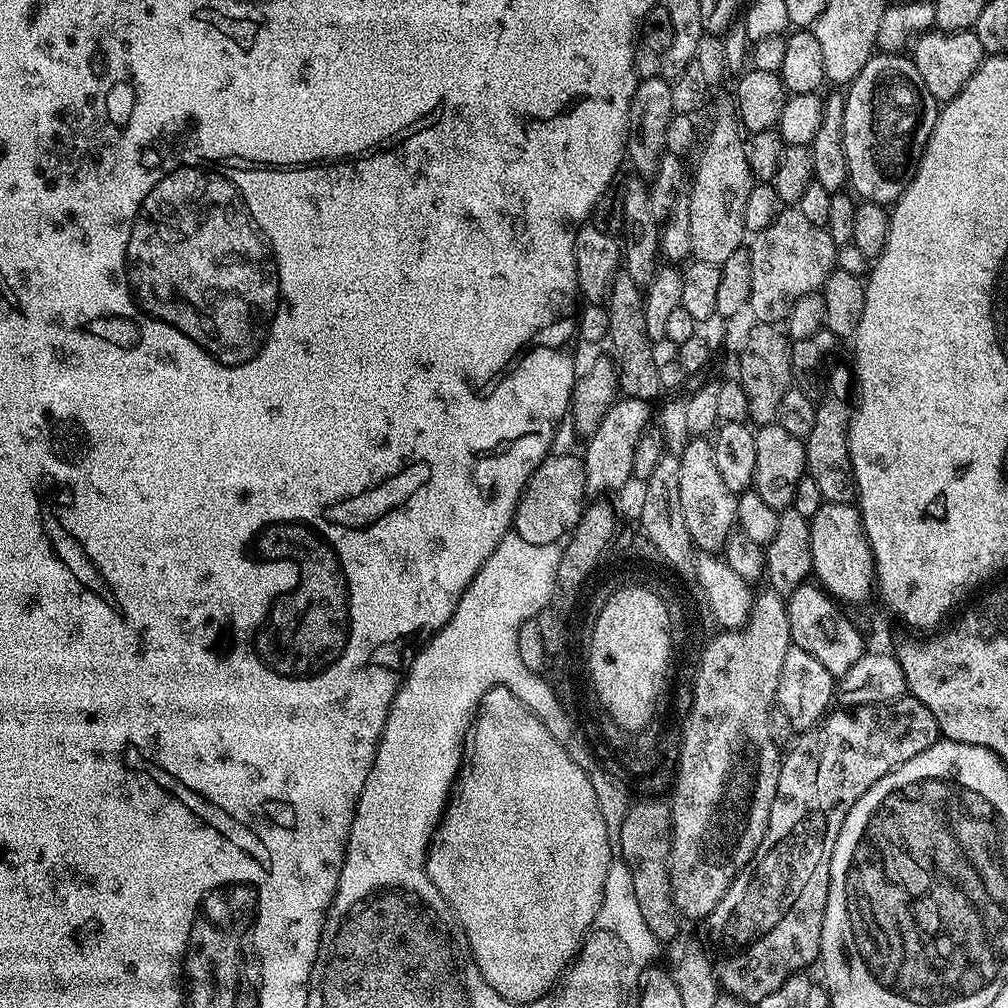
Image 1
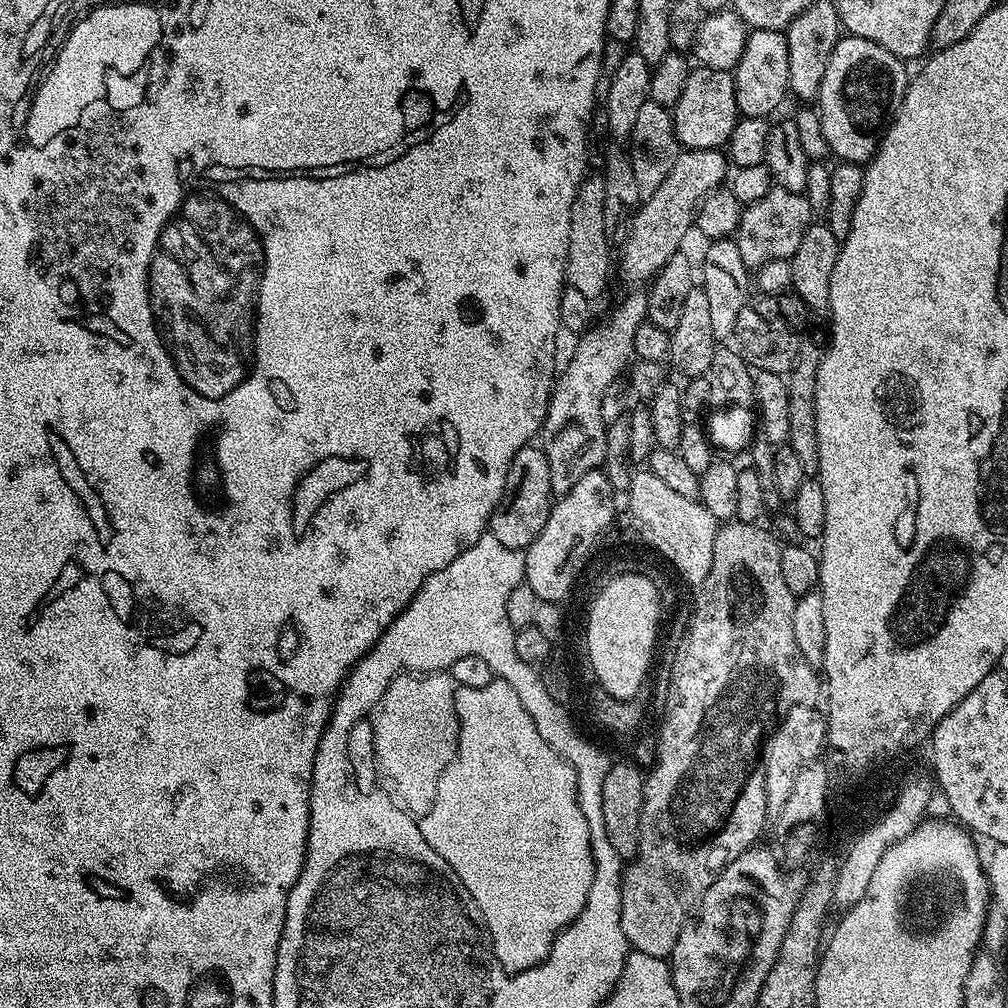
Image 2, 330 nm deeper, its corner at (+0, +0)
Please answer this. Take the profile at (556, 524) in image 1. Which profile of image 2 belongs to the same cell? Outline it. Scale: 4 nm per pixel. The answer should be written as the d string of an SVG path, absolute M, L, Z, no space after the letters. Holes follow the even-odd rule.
M529 446L518 450L510 462L510 470L506 474L504 493L498 506L492 511L490 534L502 542L502 546L517 550L527 550L542 534L546 526L546 518L550 518L554 497L550 486L550 462L546 458L543 447Z

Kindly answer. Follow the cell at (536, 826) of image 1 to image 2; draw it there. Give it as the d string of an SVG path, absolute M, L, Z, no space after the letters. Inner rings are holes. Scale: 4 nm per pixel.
M493 678L486 686L475 688L457 687L456 690L457 718L460 723L460 740L457 742L456 756L445 768L445 772L438 780L437 794L434 795L433 805L424 816L419 817L418 823L422 830L422 838L430 842L434 854L446 858L446 862L454 870L454 874L470 890L470 898L478 902L478 910L482 910L484 925L492 939L492 949L498 962L509 974L529 972L538 964L543 964L544 959L550 954L552 944L558 938L563 928L568 927L582 914L586 906L586 898L590 898L590 882L594 882L594 858L590 848L590 826L586 826L586 818L582 815L582 806L578 806L578 786L574 770L557 752L554 751L538 734L534 727L534 718L526 714L526 706L514 694L514 686L504 680Z

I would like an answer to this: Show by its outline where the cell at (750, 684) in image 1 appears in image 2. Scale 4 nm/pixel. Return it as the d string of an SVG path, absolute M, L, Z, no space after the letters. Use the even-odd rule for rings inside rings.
M724 522L717 527L713 544L713 562L702 585L699 595L700 607L692 629L688 632L684 645L680 648L680 656L676 658L675 675L672 676L671 699L668 703L667 725L663 730L662 747L660 748L660 766L651 784L648 784L647 804L644 810L644 822L640 825L638 850L633 860L624 865L622 878L622 934L626 934L629 949L642 954L650 954L661 958L671 957L674 942L678 942L678 934L689 923L690 917L695 913L700 899L710 890L710 886L742 854L753 847L764 828L764 819L770 815L764 769L758 766L762 756L762 745L769 739L770 733L775 729L781 718L789 715L788 711L797 704L800 710L821 699L822 680L817 669L806 658L802 658L802 650L798 650L798 641L794 639L794 606L798 597L792 593L790 586L782 579L782 562L780 561L781 541L767 527L760 528L759 523L741 524L739 522Z

